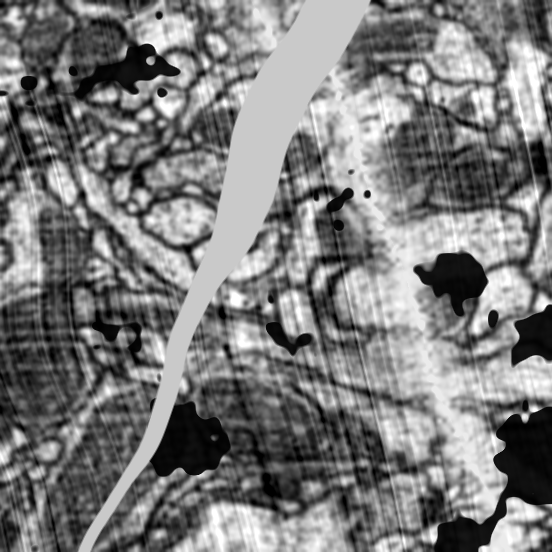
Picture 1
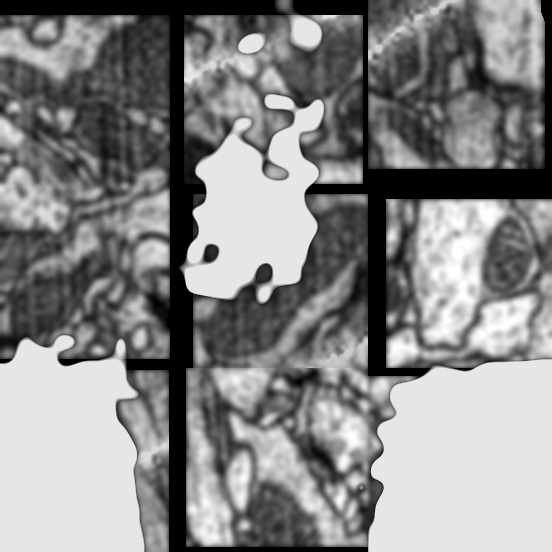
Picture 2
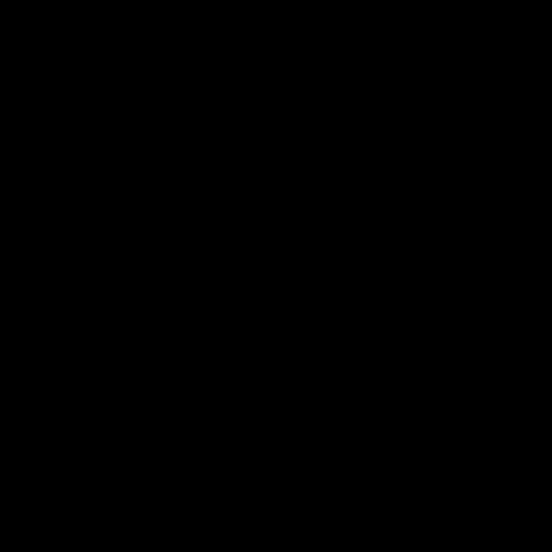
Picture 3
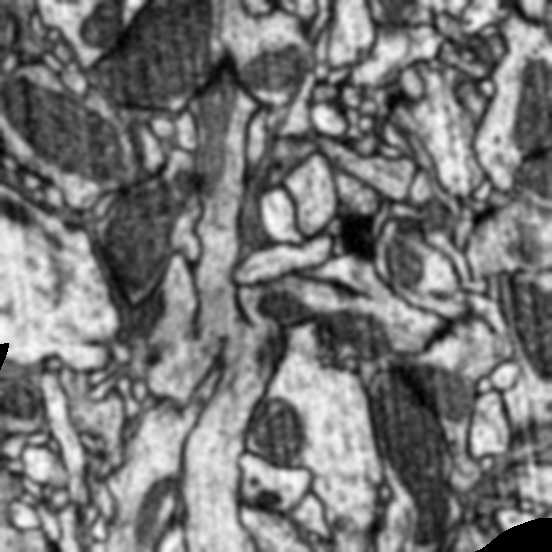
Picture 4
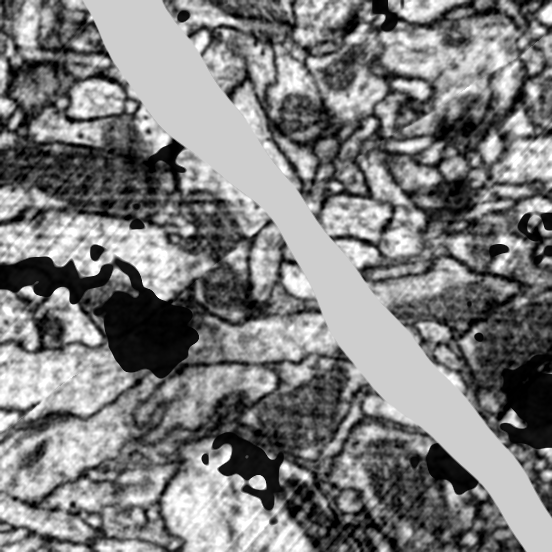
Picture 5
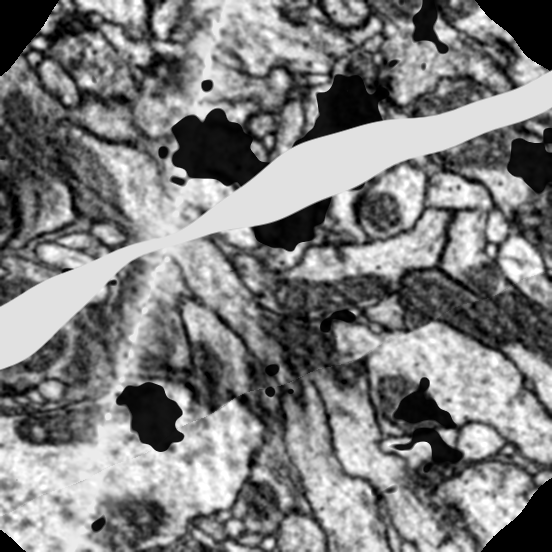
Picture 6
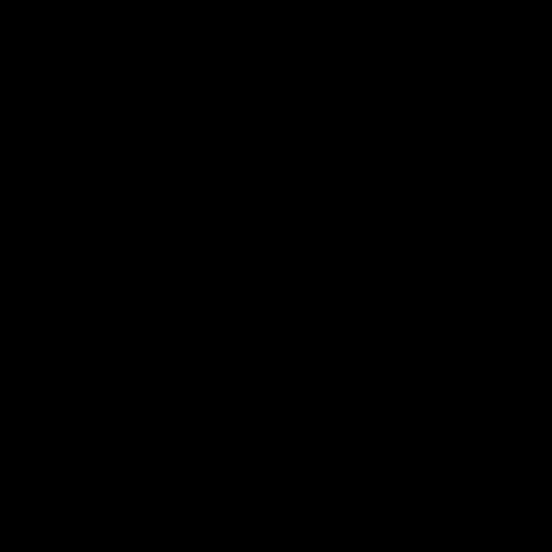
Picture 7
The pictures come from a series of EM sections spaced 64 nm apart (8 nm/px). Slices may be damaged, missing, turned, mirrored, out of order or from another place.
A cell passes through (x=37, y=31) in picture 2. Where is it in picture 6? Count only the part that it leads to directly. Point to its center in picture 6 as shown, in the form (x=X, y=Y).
(x=55, y=79)

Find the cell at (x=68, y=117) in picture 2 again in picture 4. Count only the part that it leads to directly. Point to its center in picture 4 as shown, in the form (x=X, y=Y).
(x=256, y=138)

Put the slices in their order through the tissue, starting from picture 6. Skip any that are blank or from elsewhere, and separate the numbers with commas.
6, 5, 4, 1, 2

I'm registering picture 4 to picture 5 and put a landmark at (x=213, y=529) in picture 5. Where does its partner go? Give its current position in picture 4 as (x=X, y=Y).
(x=33, y=333)

